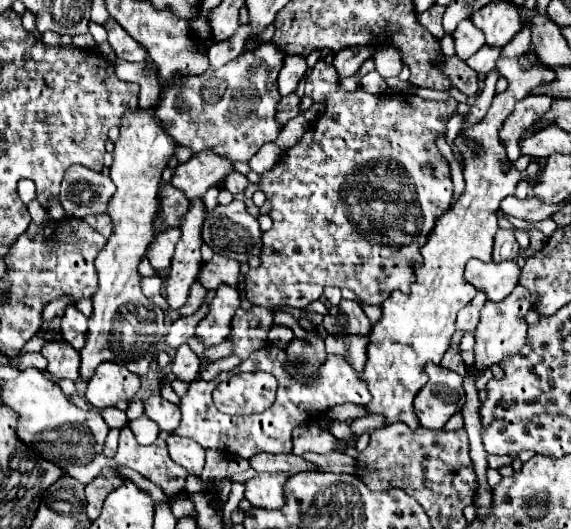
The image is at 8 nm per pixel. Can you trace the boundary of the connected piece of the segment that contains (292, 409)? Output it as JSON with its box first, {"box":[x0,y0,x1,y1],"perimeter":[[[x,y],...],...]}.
{"box":[172,347,372,459],"perimeter":[[[280,347],[260,349],[256,355],[252,355],[250,359],[242,361],[238,367],[229,371],[229,375],[243,371],[258,371],[258,369],[268,371],[278,379],[276,401],[270,409],[266,409],[260,415],[244,415],[244,417],[224,415],[214,407],[210,391],[214,391],[216,385],[224,381],[226,373],[222,373],[214,381],[196,379],[190,383],[186,395],[182,397],[182,403],[180,403],[182,421],[172,433],[178,437],[194,439],[204,449],[216,449],[228,455],[238,455],[242,459],[250,459],[256,453],[290,453],[290,435],[294,427],[298,427],[300,423],[318,419],[322,413],[326,413],[334,405],[342,405],[342,403],[366,405],[372,399],[360,375],[340,355],[328,355],[328,361],[320,367],[320,373],[314,379],[310,379],[306,385],[300,385],[296,379],[292,379],[286,373],[286,353]]]}

